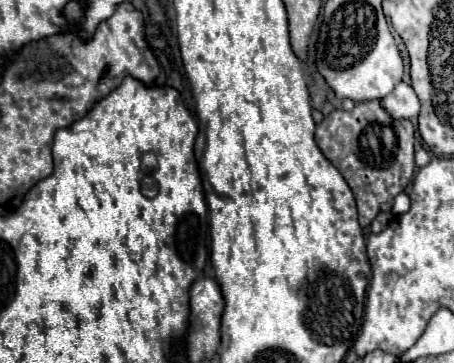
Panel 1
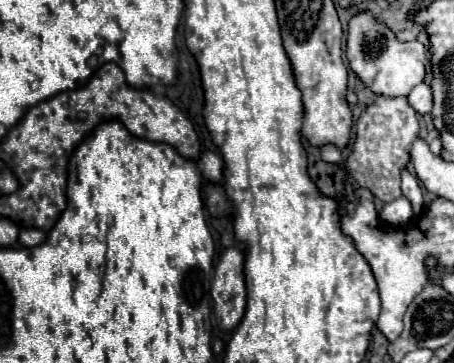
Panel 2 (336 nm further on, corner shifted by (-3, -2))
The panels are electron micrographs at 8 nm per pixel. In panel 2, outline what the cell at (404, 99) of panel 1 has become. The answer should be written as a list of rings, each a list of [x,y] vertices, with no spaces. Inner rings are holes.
[[[425,82],[419,84],[419,86],[415,86],[407,98],[409,98],[409,104],[415,108],[415,112],[419,112],[419,114],[427,114],[433,108],[431,86],[425,84]]]

